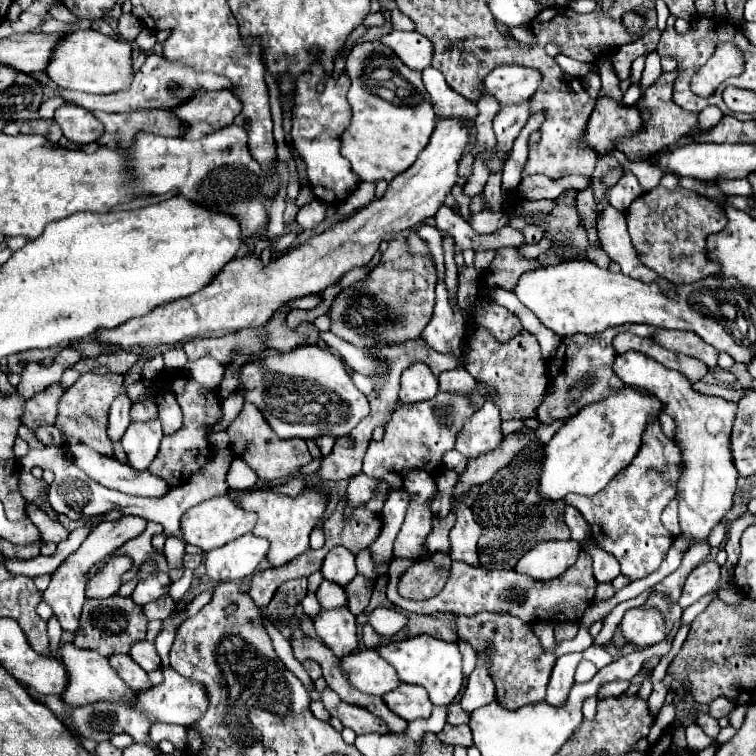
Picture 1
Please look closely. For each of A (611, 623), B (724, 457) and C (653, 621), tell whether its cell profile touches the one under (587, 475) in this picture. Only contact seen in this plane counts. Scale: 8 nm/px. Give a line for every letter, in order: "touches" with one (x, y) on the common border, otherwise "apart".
A: apart
B: touches (659, 401)
C: apart

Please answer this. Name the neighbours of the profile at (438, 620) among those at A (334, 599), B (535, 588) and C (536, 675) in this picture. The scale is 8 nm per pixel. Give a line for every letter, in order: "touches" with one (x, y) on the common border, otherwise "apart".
A: apart
B: touches (430, 613)
C: touches (453, 628)

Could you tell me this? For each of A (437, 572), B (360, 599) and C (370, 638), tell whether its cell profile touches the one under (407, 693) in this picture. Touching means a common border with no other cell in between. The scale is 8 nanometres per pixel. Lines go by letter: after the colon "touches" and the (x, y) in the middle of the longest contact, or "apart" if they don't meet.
A: apart
B: apart
C: apart

